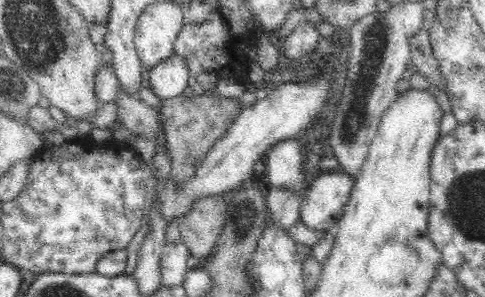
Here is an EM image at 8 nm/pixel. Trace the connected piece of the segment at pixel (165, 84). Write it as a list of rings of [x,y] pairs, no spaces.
[[[172,54],[149,69],[148,86],[159,100],[171,100],[182,95],[183,90],[187,88],[188,68],[178,56]]]

